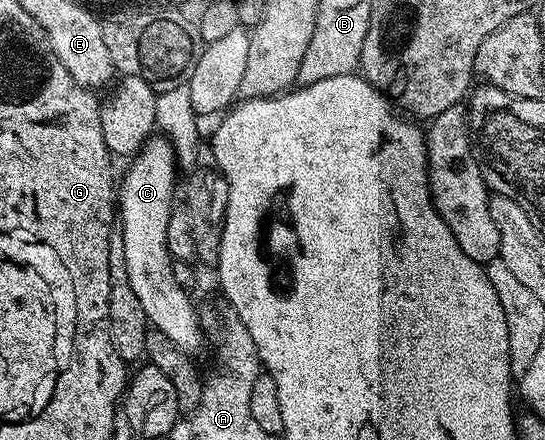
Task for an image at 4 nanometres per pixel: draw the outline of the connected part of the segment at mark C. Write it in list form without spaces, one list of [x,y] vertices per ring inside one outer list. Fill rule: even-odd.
[[[150,136],[129,163],[125,179],[119,182],[119,229],[127,260],[127,280],[139,304],[143,304],[150,327],[163,332],[183,352],[196,355],[201,342],[203,346],[201,320],[195,306],[193,310],[190,291],[175,281],[175,260],[167,248],[167,220],[175,205],[173,185],[179,175],[177,154],[169,138]]]

